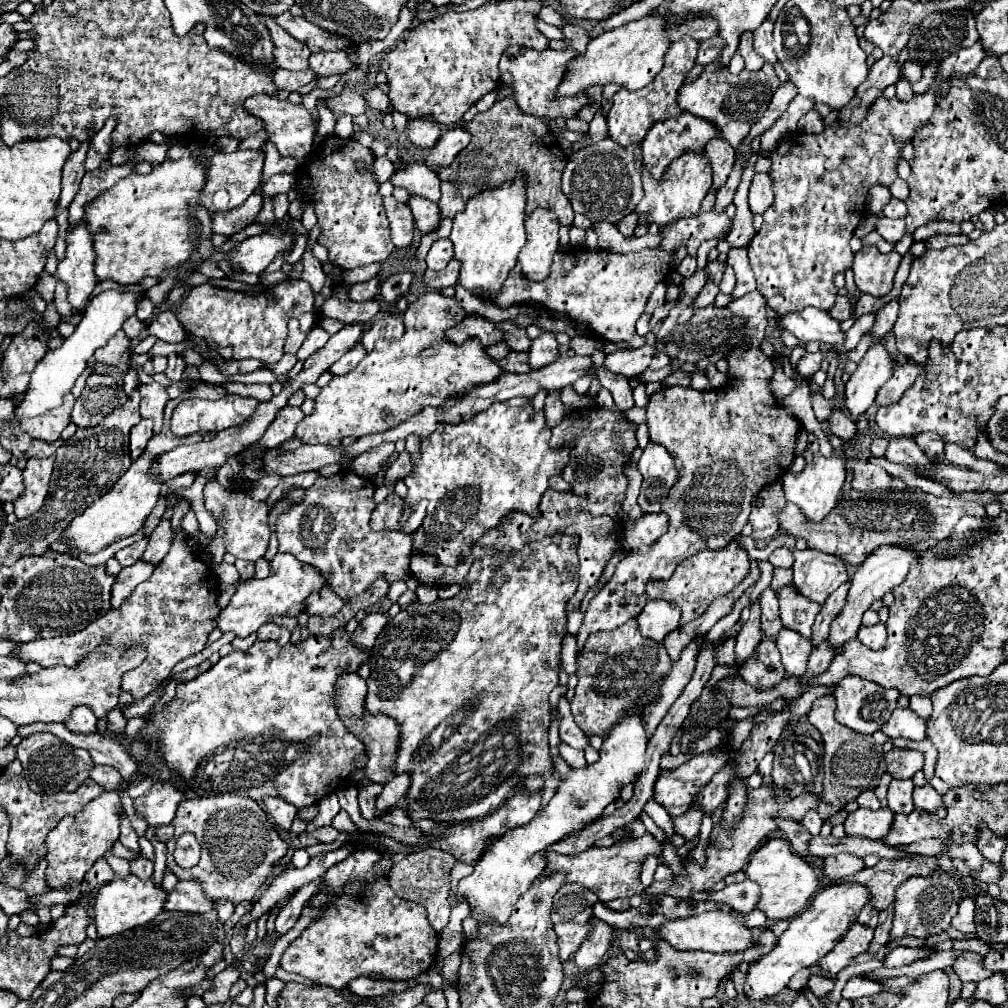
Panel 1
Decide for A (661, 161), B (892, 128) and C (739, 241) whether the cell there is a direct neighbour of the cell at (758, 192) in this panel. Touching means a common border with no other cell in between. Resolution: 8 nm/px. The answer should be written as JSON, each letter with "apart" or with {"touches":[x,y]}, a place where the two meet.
{"A":"apart","B":{"touches":[773,193]},"C":{"touches":[747,196]}}

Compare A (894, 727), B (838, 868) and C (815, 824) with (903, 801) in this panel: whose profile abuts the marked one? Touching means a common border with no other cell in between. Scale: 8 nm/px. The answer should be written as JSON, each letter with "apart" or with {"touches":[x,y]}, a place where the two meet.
{"A":"apart","B":"apart","C":"apart"}

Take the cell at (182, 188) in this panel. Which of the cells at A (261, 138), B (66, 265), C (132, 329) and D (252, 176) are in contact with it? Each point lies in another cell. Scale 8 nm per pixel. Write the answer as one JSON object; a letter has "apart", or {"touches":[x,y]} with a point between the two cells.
{"A":"apart","B":{"touches":[92,248]},"C":"apart","D":{"touches":[204,185]}}

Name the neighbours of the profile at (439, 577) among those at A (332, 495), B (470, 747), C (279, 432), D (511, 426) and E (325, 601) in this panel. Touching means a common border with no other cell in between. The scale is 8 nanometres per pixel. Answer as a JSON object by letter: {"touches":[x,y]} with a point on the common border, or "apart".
{"A":{"touches":[409,562]},"B":{"touches":[464,577]},"C":"apart","D":{"touches":[436,558]},"E":"apart"}

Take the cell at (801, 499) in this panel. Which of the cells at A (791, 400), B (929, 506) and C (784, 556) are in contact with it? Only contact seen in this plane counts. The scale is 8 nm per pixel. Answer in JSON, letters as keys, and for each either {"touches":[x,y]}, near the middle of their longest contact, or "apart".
{"A":{"touches":[824,455]},"B":{"touches":[807,517]},"C":"apart"}

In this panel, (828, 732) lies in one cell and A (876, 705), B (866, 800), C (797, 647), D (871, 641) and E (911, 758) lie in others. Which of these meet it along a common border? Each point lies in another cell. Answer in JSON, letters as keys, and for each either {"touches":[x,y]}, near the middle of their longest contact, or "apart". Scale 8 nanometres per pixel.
{"A":{"touches":[846,725]},"B":{"touches":[863,790]},"C":"apart","D":"apart","E":{"touches":[884,762]}}

